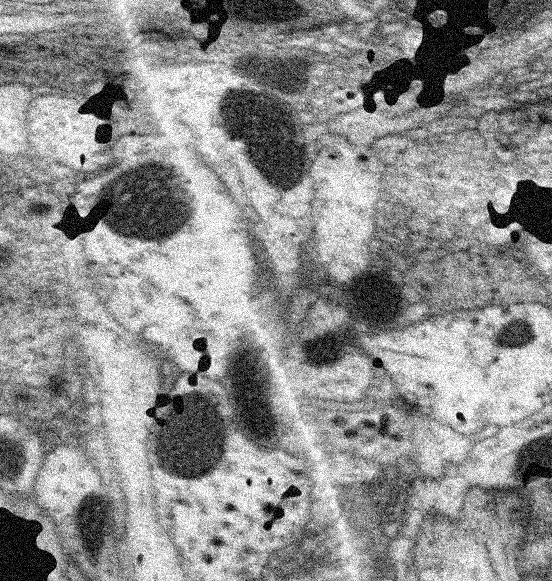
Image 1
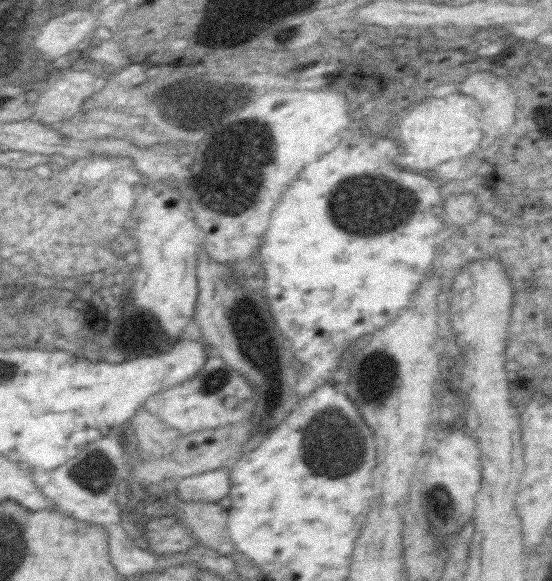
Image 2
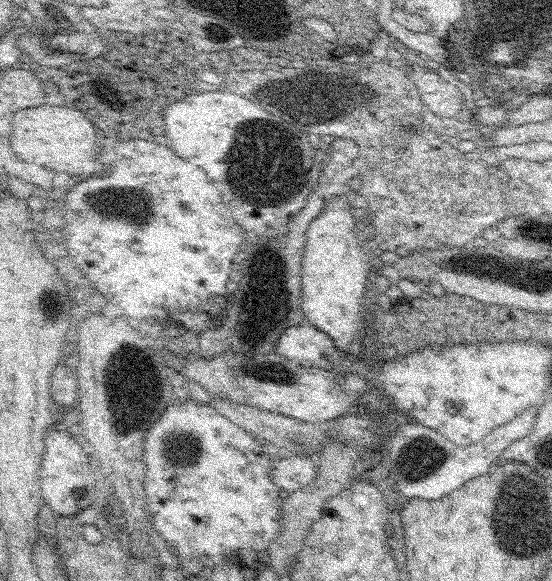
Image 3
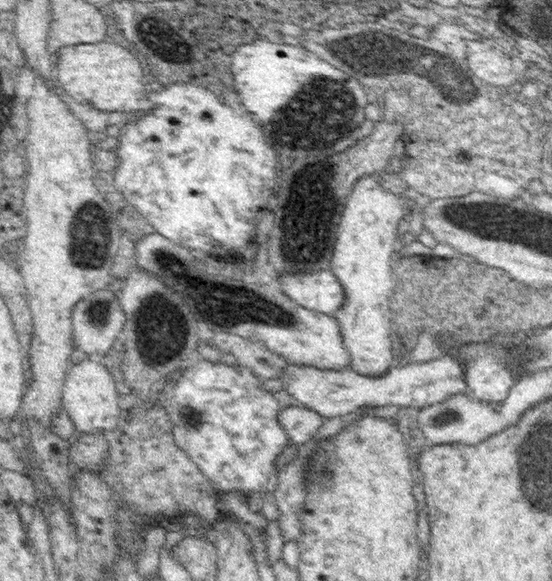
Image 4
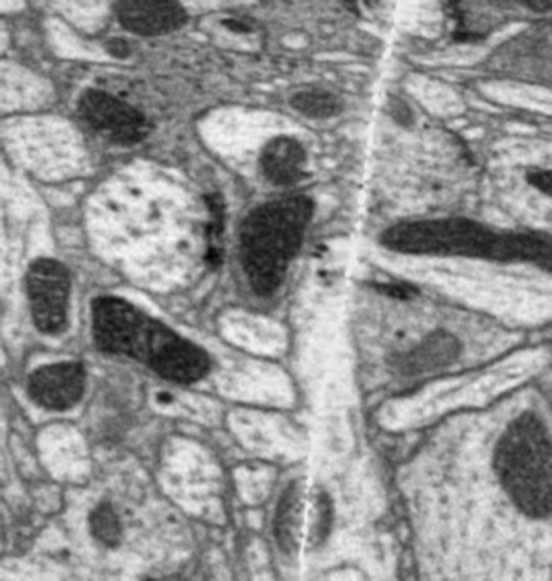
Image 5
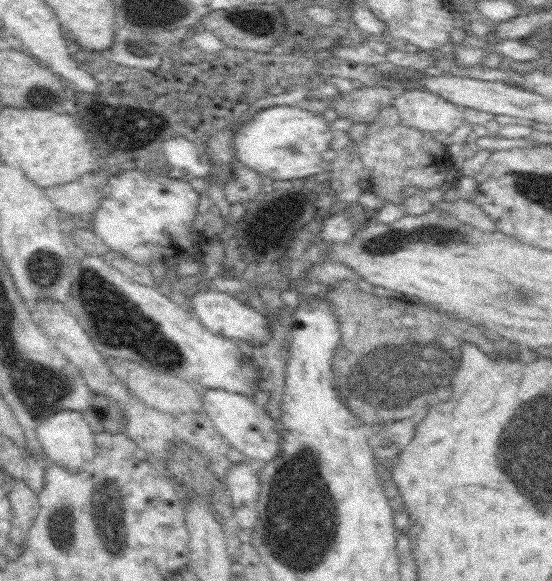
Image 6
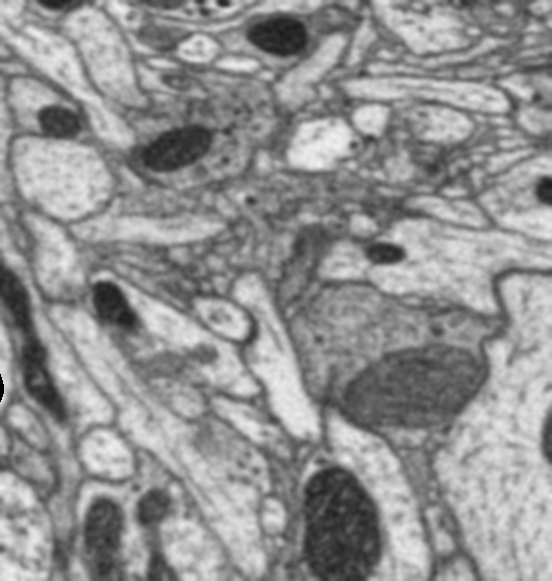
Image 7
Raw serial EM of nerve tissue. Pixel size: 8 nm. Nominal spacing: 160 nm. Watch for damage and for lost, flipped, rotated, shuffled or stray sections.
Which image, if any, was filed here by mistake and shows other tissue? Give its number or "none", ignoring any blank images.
none

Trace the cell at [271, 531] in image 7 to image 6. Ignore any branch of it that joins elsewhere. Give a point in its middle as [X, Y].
[244, 486]

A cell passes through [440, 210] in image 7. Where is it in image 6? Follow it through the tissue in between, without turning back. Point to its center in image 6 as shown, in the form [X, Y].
[465, 211]

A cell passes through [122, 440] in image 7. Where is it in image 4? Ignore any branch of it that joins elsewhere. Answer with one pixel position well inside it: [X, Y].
[90, 400]

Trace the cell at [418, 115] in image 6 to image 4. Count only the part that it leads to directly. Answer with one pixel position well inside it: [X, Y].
[487, 63]

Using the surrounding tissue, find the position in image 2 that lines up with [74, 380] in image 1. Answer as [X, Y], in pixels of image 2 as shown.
[445, 374]

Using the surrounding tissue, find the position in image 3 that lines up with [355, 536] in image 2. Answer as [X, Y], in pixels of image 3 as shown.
[167, 535]

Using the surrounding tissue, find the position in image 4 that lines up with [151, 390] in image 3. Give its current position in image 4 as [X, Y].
[185, 329]

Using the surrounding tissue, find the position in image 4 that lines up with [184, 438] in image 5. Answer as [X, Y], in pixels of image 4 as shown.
[212, 381]

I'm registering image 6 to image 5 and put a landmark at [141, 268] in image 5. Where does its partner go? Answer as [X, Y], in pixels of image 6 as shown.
[142, 262]

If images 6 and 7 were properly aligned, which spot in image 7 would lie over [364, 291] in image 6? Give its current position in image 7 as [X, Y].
[393, 299]

